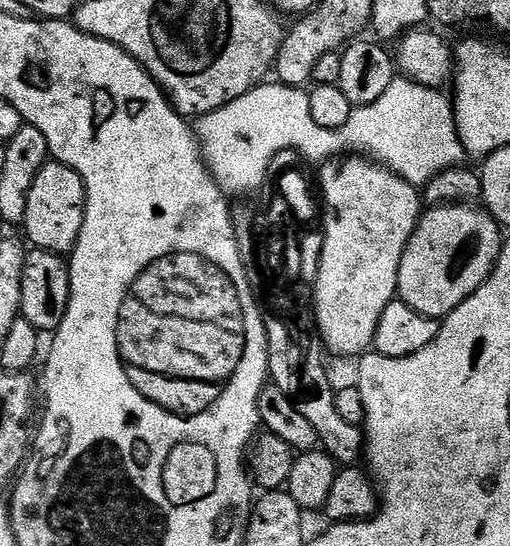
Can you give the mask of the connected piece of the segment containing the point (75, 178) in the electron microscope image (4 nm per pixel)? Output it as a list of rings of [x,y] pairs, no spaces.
[[[47,161],[28,192],[28,212],[24,231],[30,237],[31,247],[47,250],[53,254],[69,255],[80,236],[80,228],[86,215],[86,189],[80,177],[72,168],[63,162]]]

